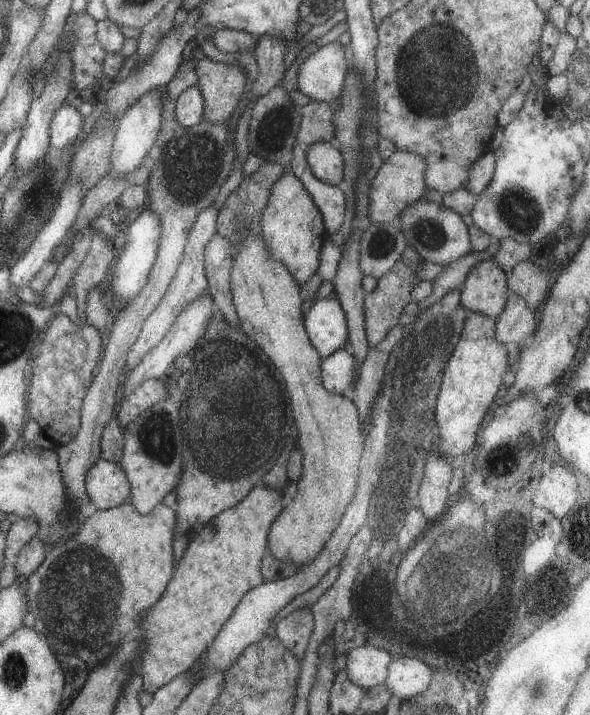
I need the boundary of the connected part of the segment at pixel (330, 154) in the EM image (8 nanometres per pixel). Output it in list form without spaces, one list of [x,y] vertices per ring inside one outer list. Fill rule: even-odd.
[[[315,142],[305,152],[309,170],[315,178],[329,186],[337,186],[343,180],[343,158],[331,142]]]

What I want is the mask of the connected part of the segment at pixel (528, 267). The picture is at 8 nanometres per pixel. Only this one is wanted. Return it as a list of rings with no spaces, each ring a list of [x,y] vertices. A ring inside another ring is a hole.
[[[519,262],[513,266],[507,278],[507,296],[517,294],[525,300],[527,308],[535,312],[535,308],[543,302],[547,292],[547,276],[531,262]]]

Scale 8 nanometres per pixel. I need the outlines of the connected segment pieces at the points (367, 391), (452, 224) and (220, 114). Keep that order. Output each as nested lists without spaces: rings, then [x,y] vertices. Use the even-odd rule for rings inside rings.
[[[397,324],[387,332],[387,336],[379,344],[369,348],[367,358],[357,368],[357,382],[355,382],[355,388],[353,388],[353,400],[351,402],[357,408],[361,424],[369,416],[371,406],[375,402],[375,396],[381,390],[387,358],[401,340],[403,340],[403,326]]]
[[[425,200],[415,202],[413,206],[405,208],[405,212],[397,218],[395,224],[407,238],[407,244],[411,244],[415,248],[419,258],[441,264],[443,268],[447,264],[459,260],[461,256],[473,252],[471,242],[469,242],[469,228],[463,224],[463,220],[457,212],[453,212],[445,206],[437,206],[437,204],[425,202]]]
[[[207,56],[195,62],[197,88],[203,96],[203,120],[209,124],[223,124],[231,118],[243,96],[245,84],[251,80],[241,66],[213,62]]]

